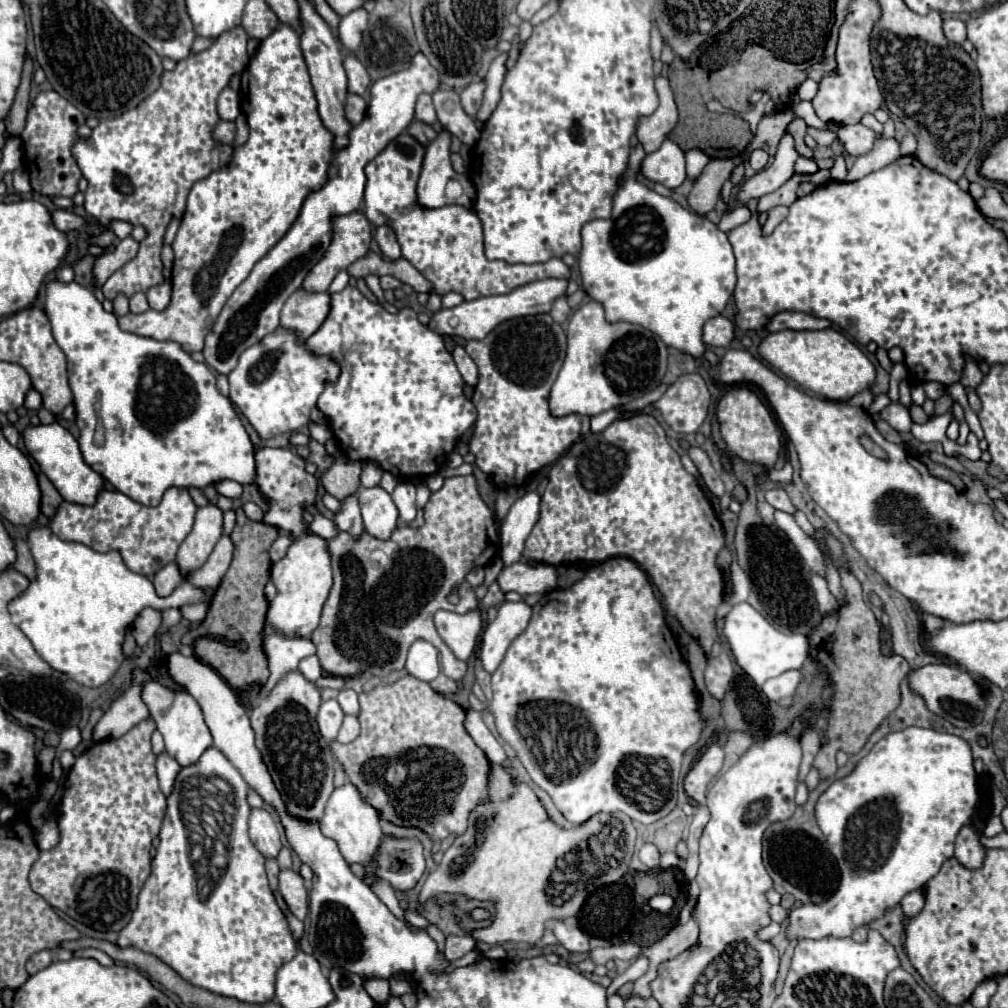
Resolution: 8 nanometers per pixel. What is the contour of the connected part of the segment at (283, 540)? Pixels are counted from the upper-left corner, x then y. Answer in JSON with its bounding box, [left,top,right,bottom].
[269,534,293,564]

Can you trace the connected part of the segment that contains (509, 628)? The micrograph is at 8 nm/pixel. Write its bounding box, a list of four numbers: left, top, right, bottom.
[479,600,531,674]

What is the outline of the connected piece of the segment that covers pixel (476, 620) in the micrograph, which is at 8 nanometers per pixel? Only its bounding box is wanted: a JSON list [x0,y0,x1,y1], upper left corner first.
[433,608,483,660]

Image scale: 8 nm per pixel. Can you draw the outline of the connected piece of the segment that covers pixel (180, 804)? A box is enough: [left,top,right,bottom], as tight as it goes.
[117,748,299,1004]

